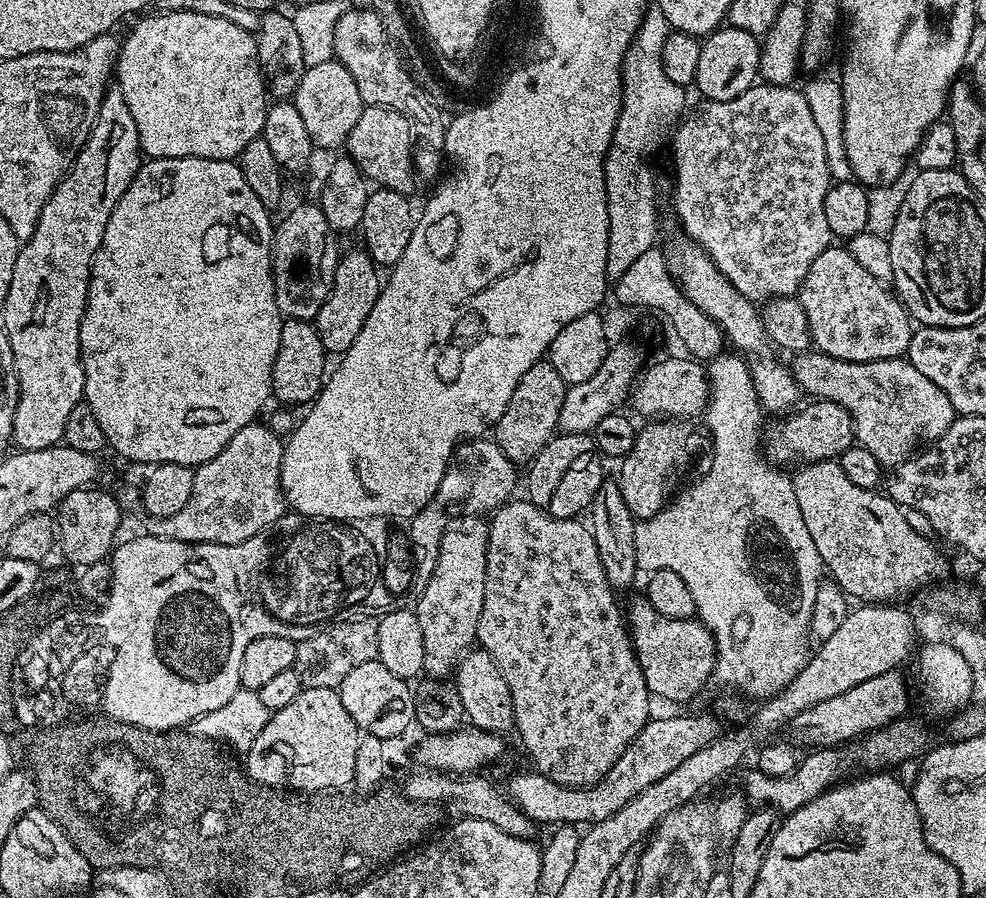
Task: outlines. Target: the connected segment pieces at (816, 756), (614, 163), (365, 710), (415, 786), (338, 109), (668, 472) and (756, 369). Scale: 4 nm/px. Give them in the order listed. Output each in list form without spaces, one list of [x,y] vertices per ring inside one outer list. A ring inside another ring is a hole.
[[[901,718],[884,728],[878,728],[867,736],[849,742],[838,748],[818,748],[809,751],[800,761],[800,768],[789,776],[767,776],[756,766],[752,766],[744,776],[743,795],[753,805],[772,808],[781,814],[787,814],[814,802],[822,793],[837,784],[847,781],[855,768],[864,768],[869,773],[892,770],[895,764],[904,764],[907,760],[915,761],[929,751],[928,728],[913,718]]]
[[[650,6],[624,55],[622,106],[618,126],[614,126],[612,145],[604,159],[606,206],[610,214],[606,270],[612,282],[620,279],[646,250],[657,243],[656,180],[652,177],[648,156],[655,154],[664,132],[666,134],[681,119],[686,95],[685,89],[670,82],[666,70],[662,70],[662,46],[669,31],[666,14],[662,14],[658,6]]]
[[[378,659],[362,662],[362,666],[354,666],[350,674],[340,683],[339,694],[342,706],[346,706],[346,714],[354,718],[361,733],[376,735],[385,742],[391,742],[400,736],[408,727],[413,727],[416,718],[416,696],[411,692],[409,681],[386,670]]]
[[[421,767],[419,771],[410,773],[408,781],[402,785],[404,795],[411,800],[417,800],[420,804],[437,805],[447,815],[449,812],[452,818],[490,822],[498,826],[502,834],[510,834],[514,838],[532,840],[535,837],[534,834],[538,831],[536,821],[528,819],[528,816],[512,804],[505,795],[499,796],[495,786],[484,777],[484,774],[449,775],[447,772],[433,771],[425,767]]]
[[[335,58],[305,67],[294,103],[317,149],[347,145],[350,130],[354,130],[354,125],[366,107],[362,95],[358,94],[358,85],[351,77],[350,70]]]
[[[664,418],[659,422],[648,422],[636,433],[634,446],[627,456],[619,461],[620,476],[618,483],[622,502],[637,521],[657,516],[673,499],[672,479],[688,464],[688,428],[687,423],[676,418]]]
[[[679,238],[666,248],[669,274],[680,285],[686,298],[707,314],[724,333],[735,351],[743,356],[748,369],[752,371],[752,381],[760,407],[765,413],[787,414],[801,403],[802,391],[792,374],[791,367],[779,360],[778,349],[760,321],[760,308],[748,300],[714,266],[714,262],[704,253],[703,248],[687,238]]]

